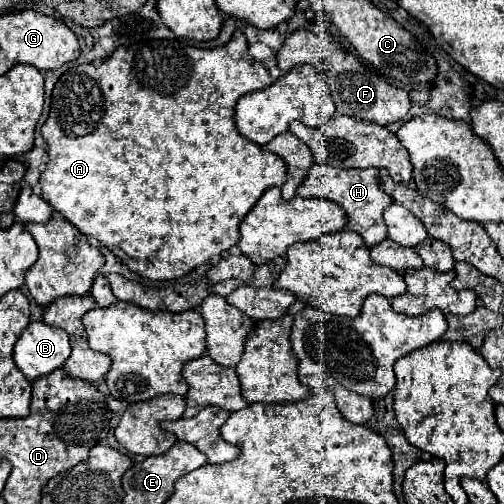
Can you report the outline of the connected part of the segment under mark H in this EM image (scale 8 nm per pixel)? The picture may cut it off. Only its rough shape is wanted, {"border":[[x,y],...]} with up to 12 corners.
{"border":[[315,162],[297,194],[337,202],[369,248],[387,238],[377,168]]}

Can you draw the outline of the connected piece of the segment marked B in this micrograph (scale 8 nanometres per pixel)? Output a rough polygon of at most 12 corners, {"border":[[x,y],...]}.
{"border":[[31,322],[13,360],[27,380],[65,364],[69,334]]}

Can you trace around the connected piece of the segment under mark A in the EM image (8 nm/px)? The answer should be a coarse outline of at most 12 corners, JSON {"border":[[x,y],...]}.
{"border":[[219,48],[69,68],[41,196],[135,274],[227,252],[283,160]]}

